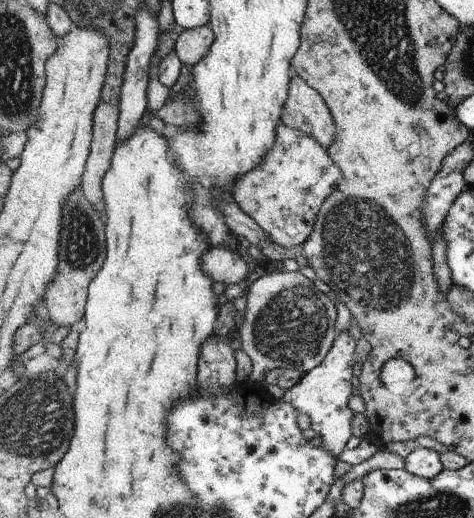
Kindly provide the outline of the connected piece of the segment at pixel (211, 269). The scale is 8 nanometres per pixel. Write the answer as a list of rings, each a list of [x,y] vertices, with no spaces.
[[[213,247],[203,257],[202,267],[216,282],[226,285],[242,283],[248,276],[249,268],[238,253],[233,247]]]

